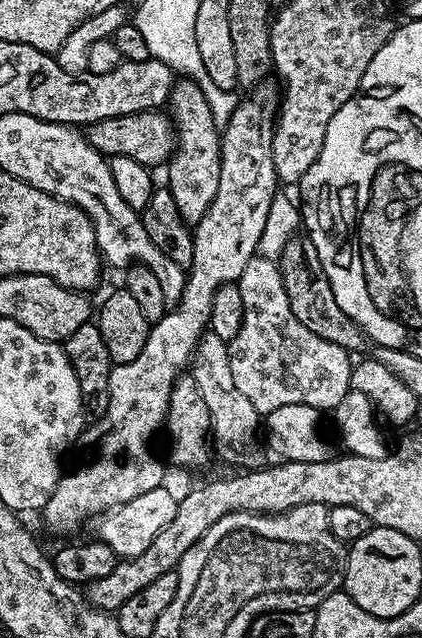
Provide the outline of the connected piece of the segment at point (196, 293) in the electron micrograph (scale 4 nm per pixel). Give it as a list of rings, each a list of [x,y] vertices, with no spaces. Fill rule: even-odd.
[[[273,80],[263,81],[252,87],[250,94],[253,94],[250,98],[242,97],[238,101],[234,115],[222,131],[219,192],[215,200],[211,200],[211,208],[207,208],[203,220],[195,224],[193,265],[188,267],[185,275],[183,296],[172,308],[166,309],[160,320],[150,325],[149,335],[139,356],[130,363],[114,365],[107,412],[100,415],[98,422],[101,423],[97,426],[98,432],[101,433],[97,438],[97,451],[74,474],[66,473],[61,477],[55,492],[51,492],[51,500],[47,500],[43,511],[45,526],[49,530],[69,530],[72,526],[81,526],[88,518],[96,519],[106,510],[127,504],[127,500],[135,500],[135,496],[143,496],[143,492],[151,492],[166,481],[165,466],[153,455],[149,441],[157,429],[160,431],[164,427],[171,400],[171,388],[177,383],[177,379],[186,373],[197,345],[207,332],[215,292],[219,292],[219,288],[244,279],[247,264],[258,253],[257,245],[263,236],[263,228],[267,225],[267,212],[271,212],[271,200],[279,193],[279,179],[275,172],[273,155],[273,132],[279,113],[278,83]]]

